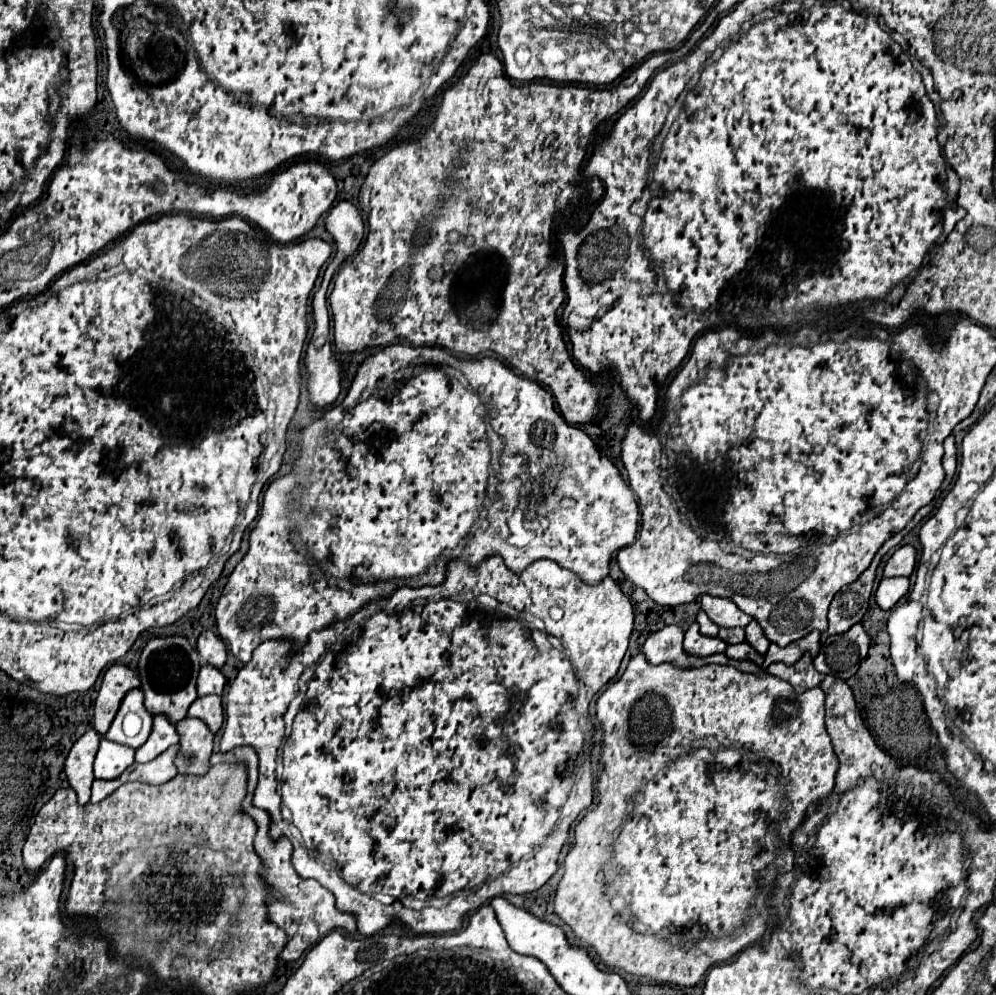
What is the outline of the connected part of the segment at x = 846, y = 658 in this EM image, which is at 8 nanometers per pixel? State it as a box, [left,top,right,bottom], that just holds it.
[813,624,869,680]

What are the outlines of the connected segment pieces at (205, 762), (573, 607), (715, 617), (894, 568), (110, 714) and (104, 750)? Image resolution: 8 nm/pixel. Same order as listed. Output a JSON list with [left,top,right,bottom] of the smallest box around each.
[[177,718,213,774],[219,556,633,934],[701,594,753,628],[883,546,915,578],[95,664,139,736],[95,738,135,780]]

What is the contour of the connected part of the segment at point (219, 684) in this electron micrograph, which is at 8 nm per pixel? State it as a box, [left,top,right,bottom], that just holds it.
[197,666,225,696]

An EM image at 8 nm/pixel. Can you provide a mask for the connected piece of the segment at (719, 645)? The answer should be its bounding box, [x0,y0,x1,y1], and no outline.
[683,622,727,656]

